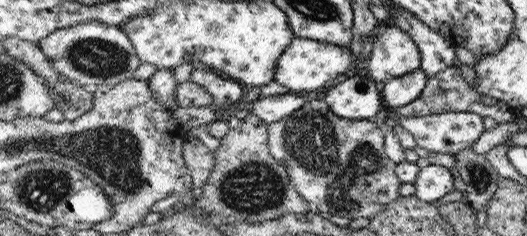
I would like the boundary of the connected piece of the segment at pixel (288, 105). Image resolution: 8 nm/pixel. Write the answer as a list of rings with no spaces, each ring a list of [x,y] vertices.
[[[284,93],[266,98],[258,98],[248,108],[252,115],[261,117],[269,125],[292,115],[294,111],[304,106],[304,102],[306,100],[300,98],[300,96]]]

